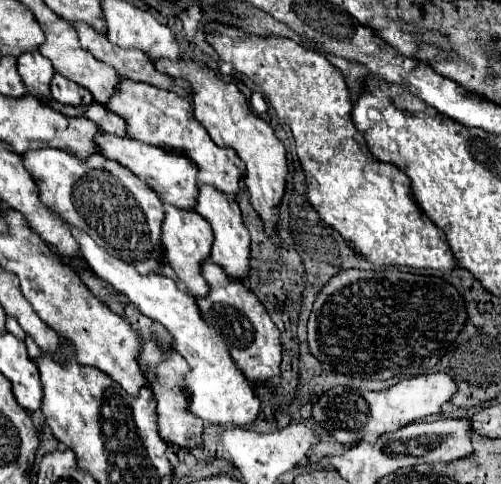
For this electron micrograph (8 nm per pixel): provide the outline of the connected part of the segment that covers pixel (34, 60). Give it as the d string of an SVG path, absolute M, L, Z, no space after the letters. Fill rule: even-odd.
M38 51L20 55L18 57L18 73L20 73L20 77L22 77L30 95L34 95L38 101L50 99L50 95L48 97L38 97L36 89L32 87L32 85L48 85L48 89L50 89L50 81L54 77L54 67L46 57L42 57Z

